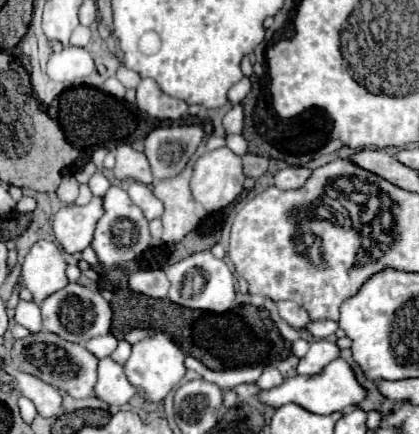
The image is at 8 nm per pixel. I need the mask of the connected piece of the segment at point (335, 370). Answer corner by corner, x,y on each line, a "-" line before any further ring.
339,357
339,359
331,361
323,371
319,371
319,375
295,375
291,379
285,379
275,389
259,391
257,397
271,407
281,407
281,405
287,405
287,403
295,403
295,405
299,405
299,407
303,407
311,413
329,415
329,413
345,411
349,407
359,405
367,397
367,391
365,391
365,387
359,385
359,381
355,377
355,371
349,367
349,363

